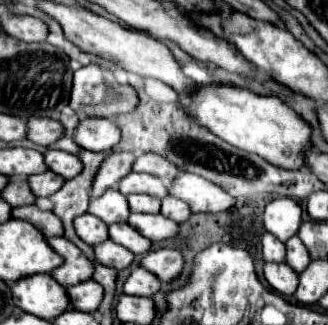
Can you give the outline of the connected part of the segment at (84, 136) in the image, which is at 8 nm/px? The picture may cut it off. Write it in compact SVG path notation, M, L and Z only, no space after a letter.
M81 118L75 132L75 142L91 152L111 152L119 140L119 128L109 118Z

